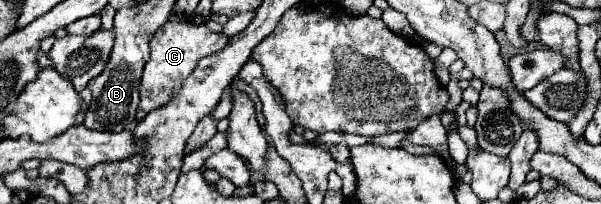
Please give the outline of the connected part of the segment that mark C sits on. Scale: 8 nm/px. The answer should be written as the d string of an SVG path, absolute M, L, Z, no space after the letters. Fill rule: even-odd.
M188 19L182 21L166 21L150 41L150 59L144 65L144 75L140 81L140 105L136 111L136 121L144 119L152 109L164 105L164 101L172 99L172 93L180 89L184 79L192 73L198 61L206 55L218 53L226 47L228 39L224 35L212 33L206 25L196 25Z

